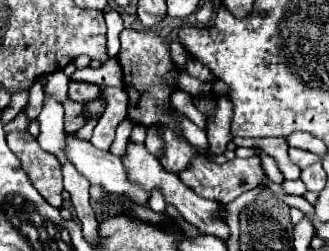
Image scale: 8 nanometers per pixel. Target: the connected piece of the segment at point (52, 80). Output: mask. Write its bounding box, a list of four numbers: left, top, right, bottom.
[46,70,68,102]

